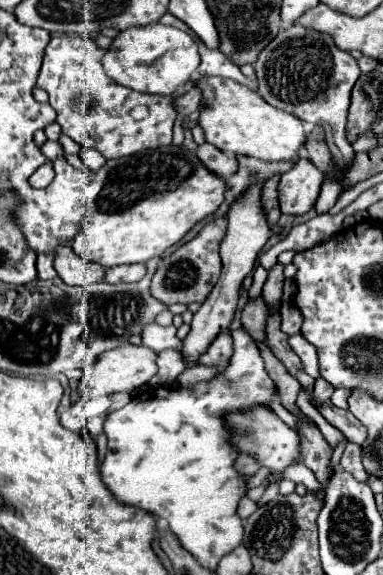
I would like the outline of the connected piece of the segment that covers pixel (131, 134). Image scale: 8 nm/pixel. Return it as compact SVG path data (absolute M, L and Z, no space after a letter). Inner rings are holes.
M80 35L52 37L44 49L44 61L36 87L50 95L50 105L56 111L56 123L62 127L62 133L74 139L80 147L100 151L106 159L118 159L142 149L158 149L170 145L172 127L176 121L172 99L164 95L138 93L118 85L116 81L108 79L102 67L102 57L104 49L96 47ZM86 91L94 95L96 107L92 113L80 113L72 107L72 101Z

